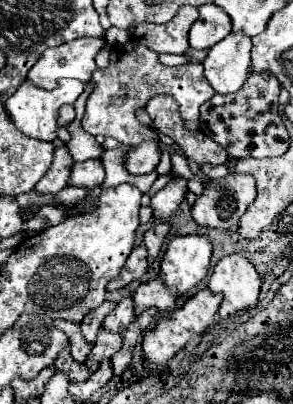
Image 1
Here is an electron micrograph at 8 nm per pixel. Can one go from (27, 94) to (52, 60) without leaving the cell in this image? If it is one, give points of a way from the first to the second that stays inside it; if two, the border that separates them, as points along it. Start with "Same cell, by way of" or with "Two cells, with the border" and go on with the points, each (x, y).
Two cells, with the border (27, 78), (36, 87), (48, 91), (53, 91), (56, 87), (59, 87), (59, 82), (67, 78), (77, 79), (85, 84)

